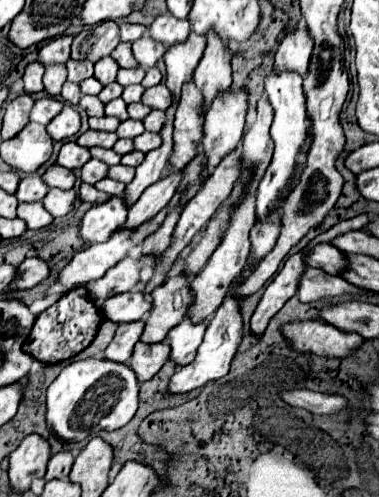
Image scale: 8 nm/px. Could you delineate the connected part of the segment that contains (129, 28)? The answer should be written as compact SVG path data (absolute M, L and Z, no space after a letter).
M121 25L121 41L125 41L125 43L133 43L133 41L137 41L143 33L145 33L147 29L143 27L143 25Z

